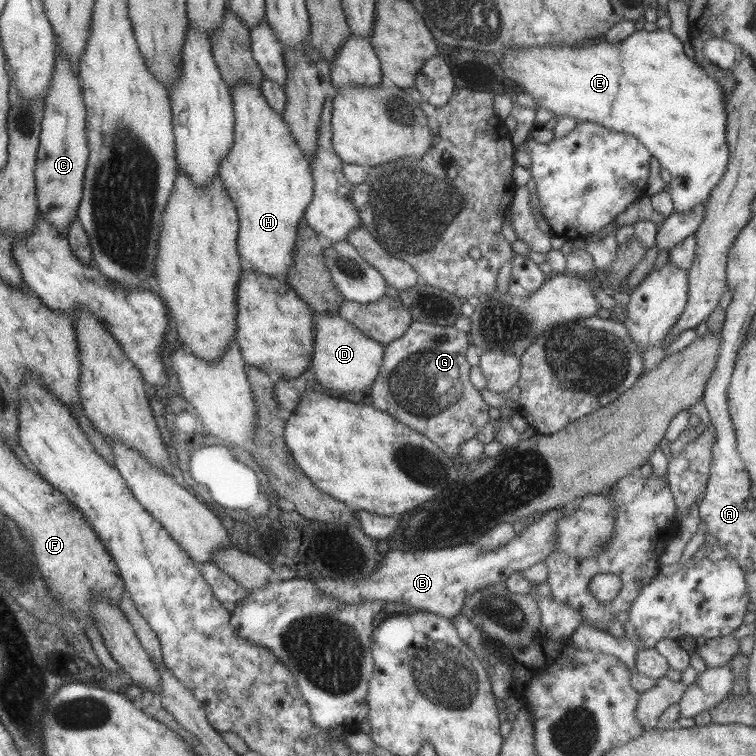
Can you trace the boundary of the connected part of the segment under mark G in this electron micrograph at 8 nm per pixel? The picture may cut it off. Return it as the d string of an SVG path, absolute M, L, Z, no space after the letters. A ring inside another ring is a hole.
M411 321L407 330L383 346L379 374L371 386L371 405L395 418L427 438L450 458L457 458L460 444L475 437L487 423L491 423L487 411L489 406L469 381L469 364L465 361L465 350L469 346L467 334L453 328L453 324L433 325L422 321Z

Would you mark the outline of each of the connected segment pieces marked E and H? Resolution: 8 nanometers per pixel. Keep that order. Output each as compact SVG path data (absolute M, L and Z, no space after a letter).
M639 28L633 34L629 34L623 41L617 43L606 42L604 38L597 38L591 42L582 43L578 45L564 45L564 46L545 46L545 47L520 47L519 49L509 50L503 53L503 60L501 60L501 70L505 70L504 75L508 79L515 81L519 86L522 86L521 92L531 95L532 99L538 105L537 108L547 109L553 113L555 118L562 116L569 116L578 121L595 121L597 124L618 133L632 134L650 154L657 160L657 167L665 168L670 174L670 183L668 194L672 198L673 212L685 213L689 209L705 202L711 190L716 186L717 182L721 180L723 172L727 166L727 158L729 158L729 151L727 150L727 143L725 142L725 111L723 111L723 91L721 85L703 71L703 67L699 66L694 60L689 60L683 53L682 43L680 42L670 30L664 31L662 29L655 29L647 32L643 28Z
M239 82L230 87L230 92L234 114L233 146L221 160L217 172L238 216L237 252L245 267L253 268L255 272L269 278L285 280L285 272L293 264L297 222L301 221L303 210L313 196L314 183L309 170L309 156L297 146L282 114L275 114L271 110L259 87Z

